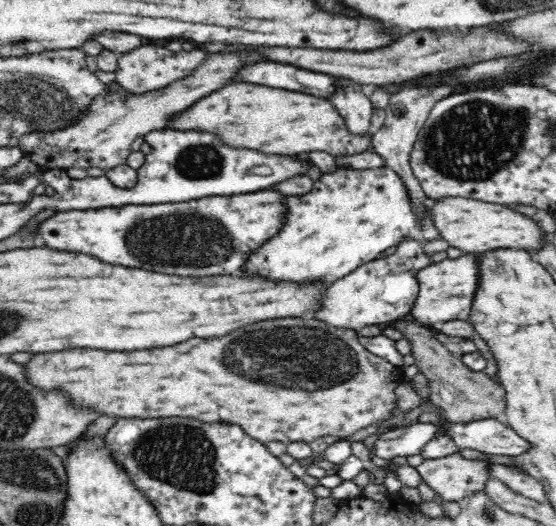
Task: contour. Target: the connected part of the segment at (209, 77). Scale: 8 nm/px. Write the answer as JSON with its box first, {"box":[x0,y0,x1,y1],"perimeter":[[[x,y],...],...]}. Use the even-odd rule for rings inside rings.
{"box":[17,51,265,173],"perimeter":[[[253,51],[253,53],[209,53],[205,65],[201,65],[201,69],[197,69],[197,73],[193,73],[191,77],[175,81],[173,85],[169,85],[165,89],[139,95],[131,94],[126,100],[123,100],[123,97],[117,91],[110,90],[108,96],[97,96],[92,101],[92,104],[88,107],[89,111],[83,115],[81,121],[54,132],[28,133],[18,139],[17,147],[23,153],[23,157],[27,157],[39,167],[41,173],[49,170],[66,172],[71,167],[85,170],[91,169],[91,167],[98,167],[102,170],[113,169],[118,165],[125,164],[126,157],[132,152],[131,144],[137,137],[144,137],[144,135],[153,130],[162,130],[167,127],[167,122],[181,113],[181,111],[185,111],[187,107],[191,107],[193,103],[197,103],[201,97],[207,97],[209,93],[225,87],[227,83],[237,81],[235,75],[237,75],[237,71],[241,67],[251,65],[251,63],[259,63],[259,61],[265,61],[265,59],[257,51]]]}

